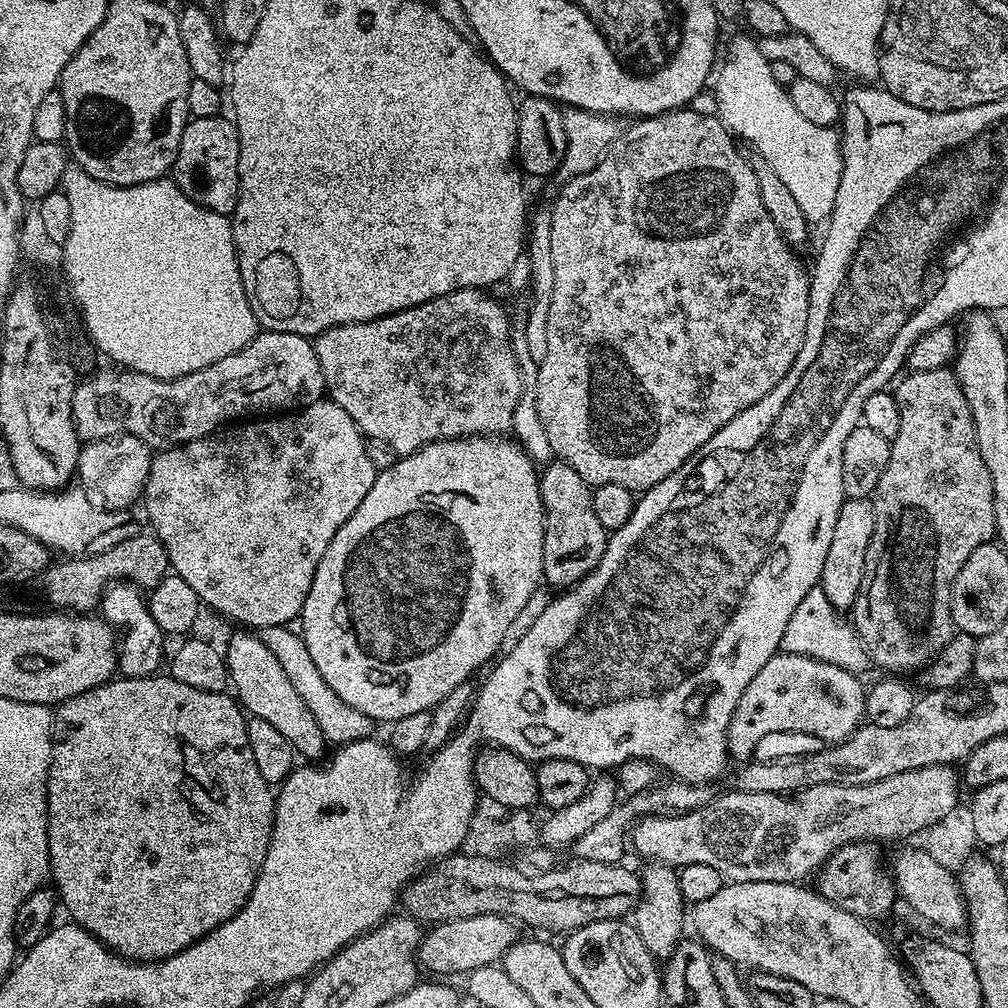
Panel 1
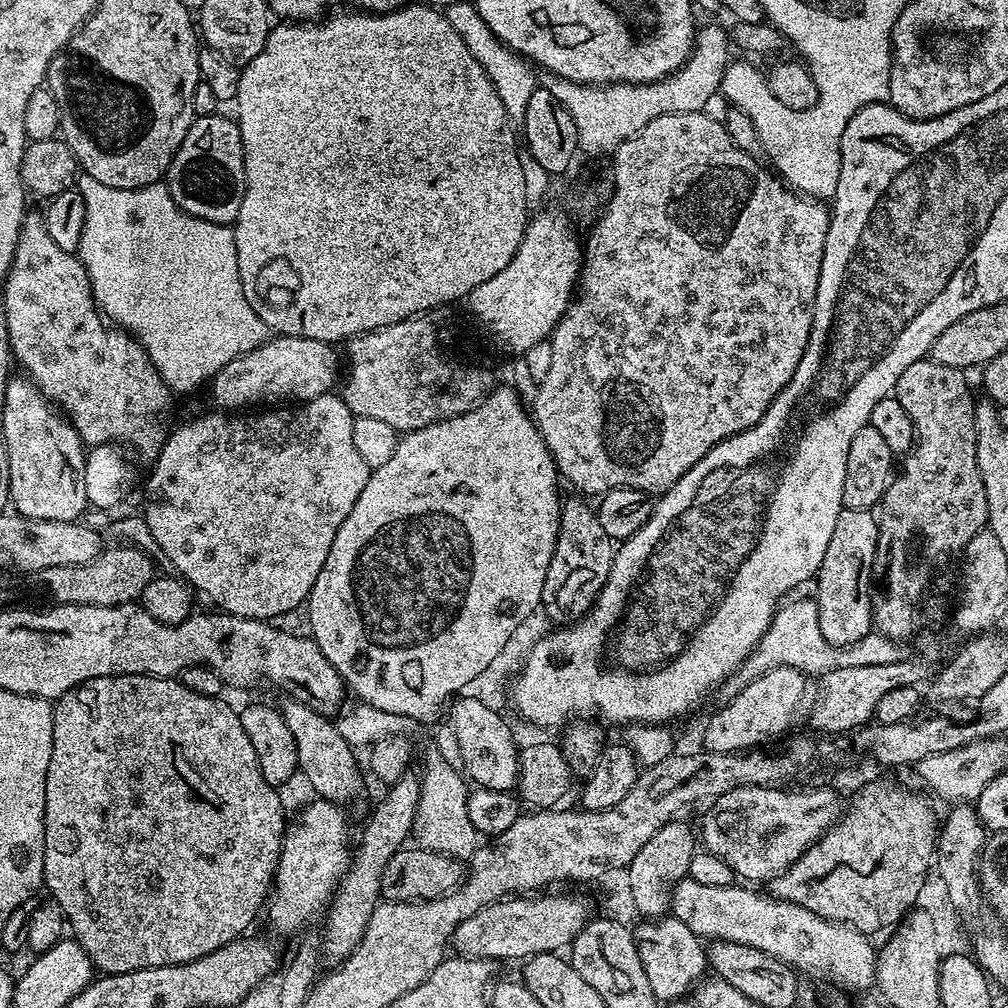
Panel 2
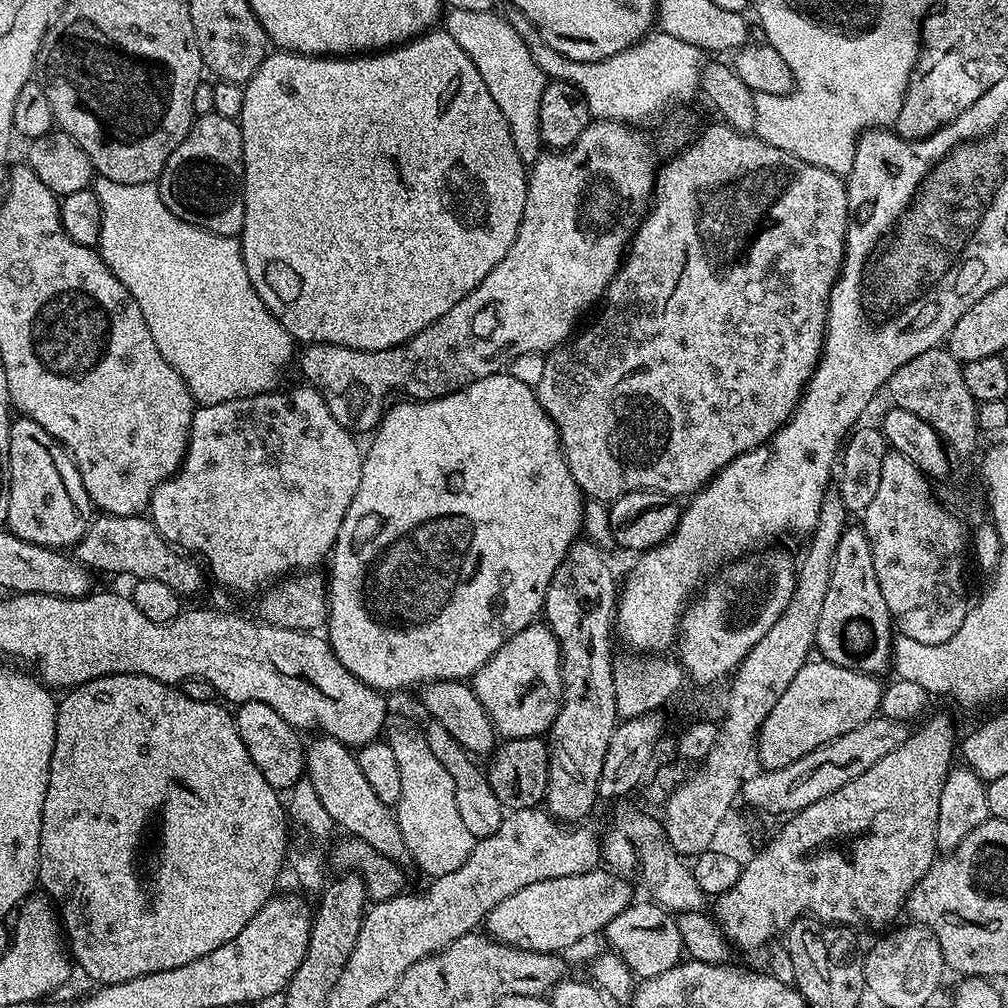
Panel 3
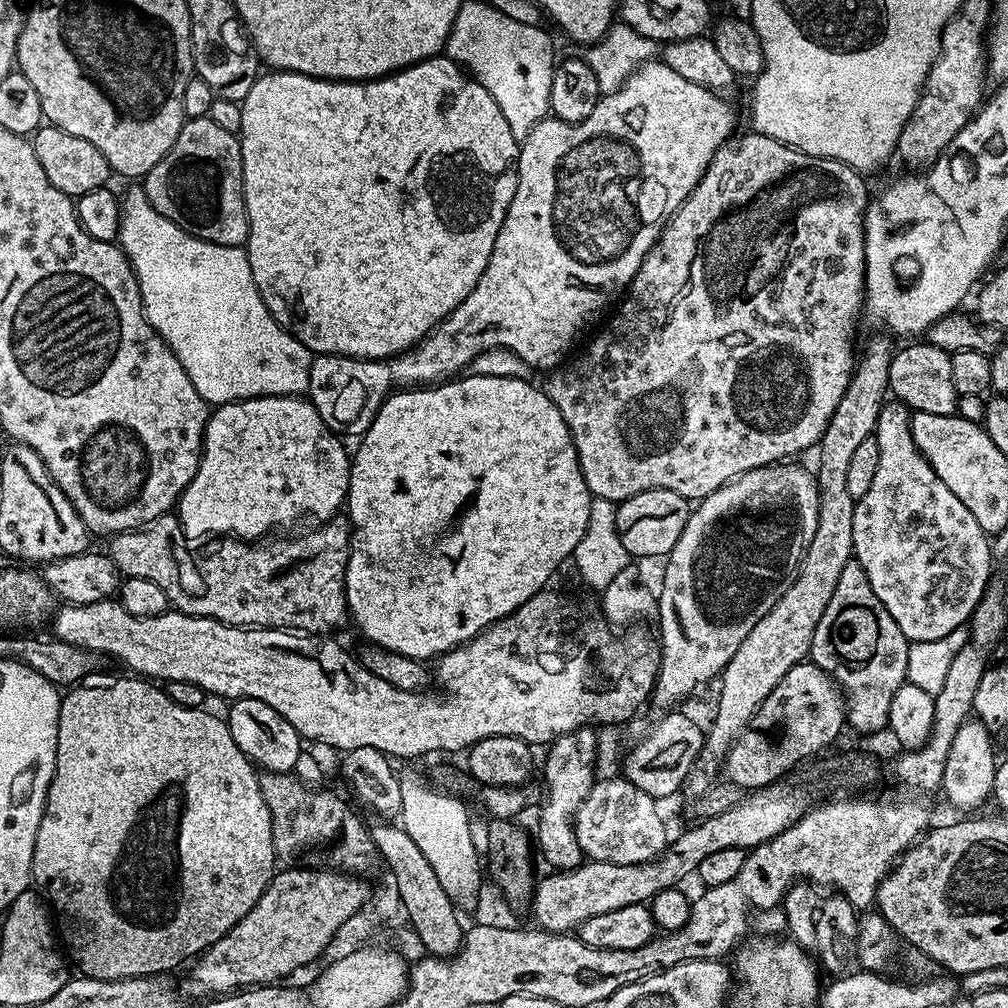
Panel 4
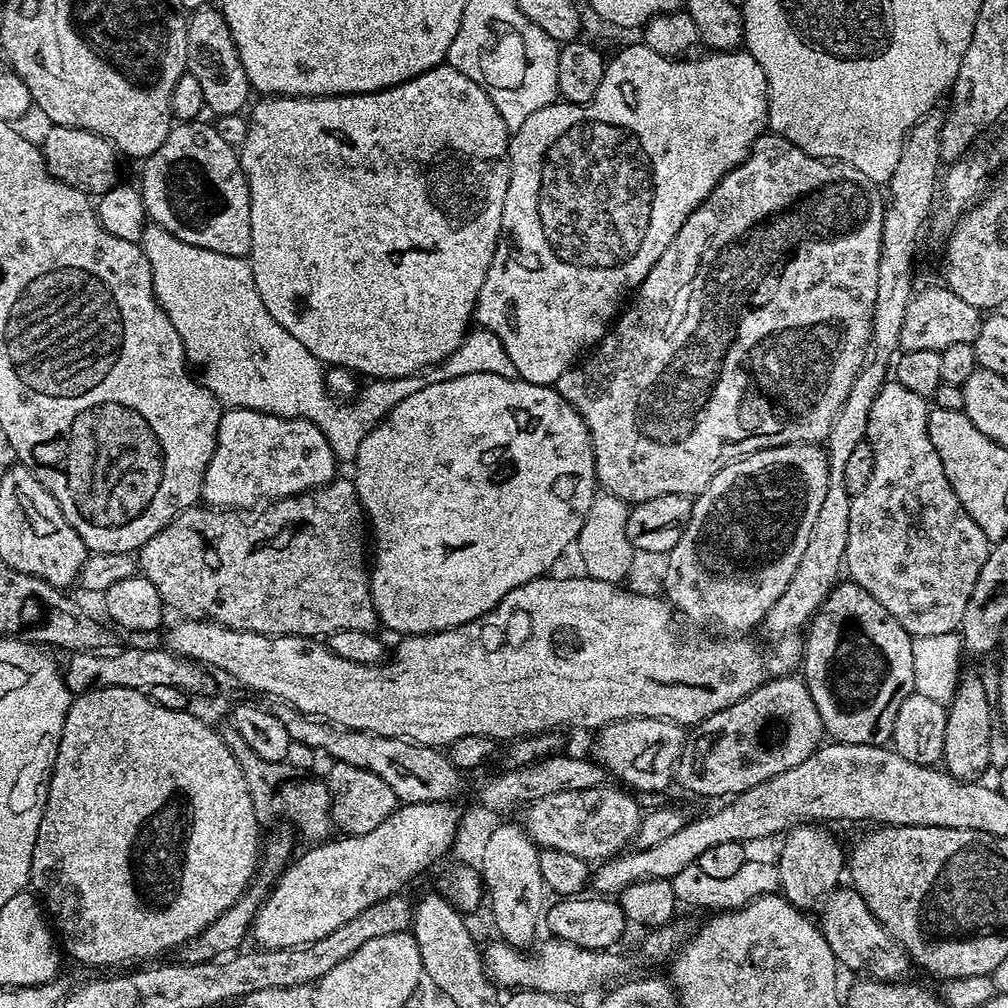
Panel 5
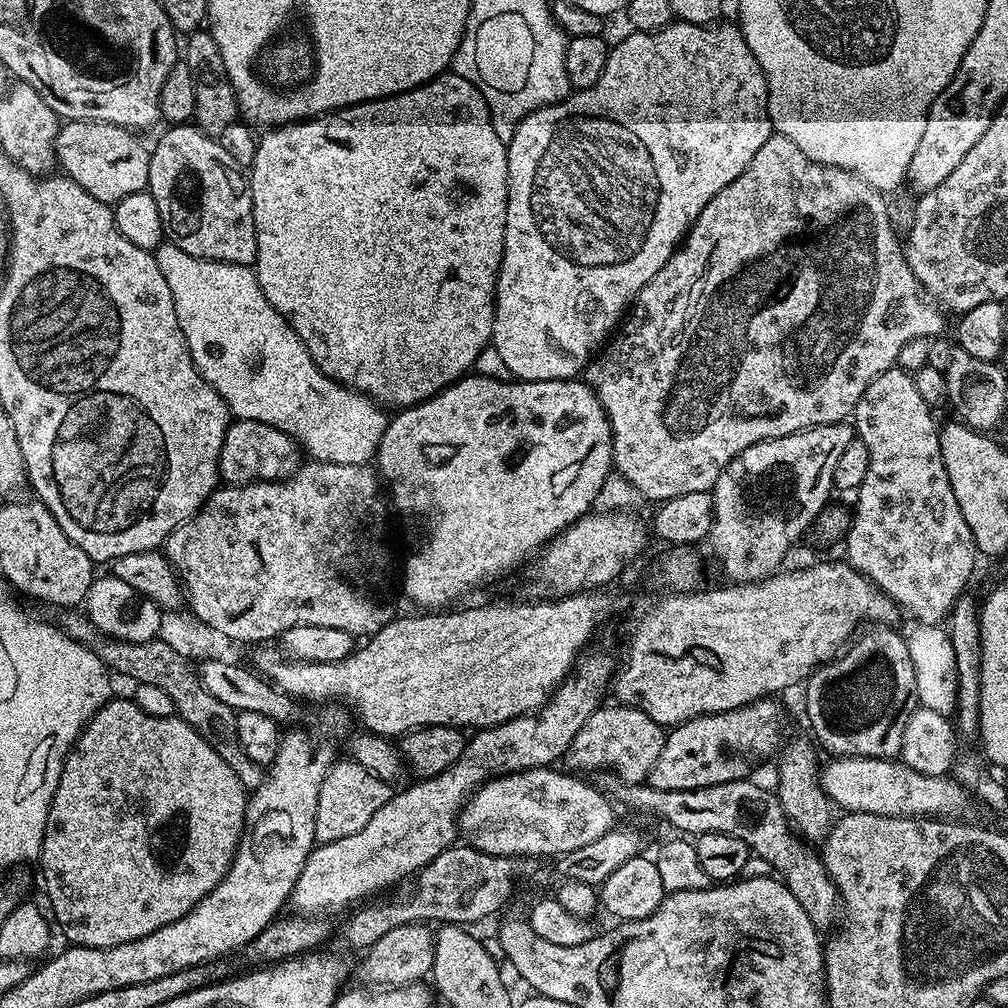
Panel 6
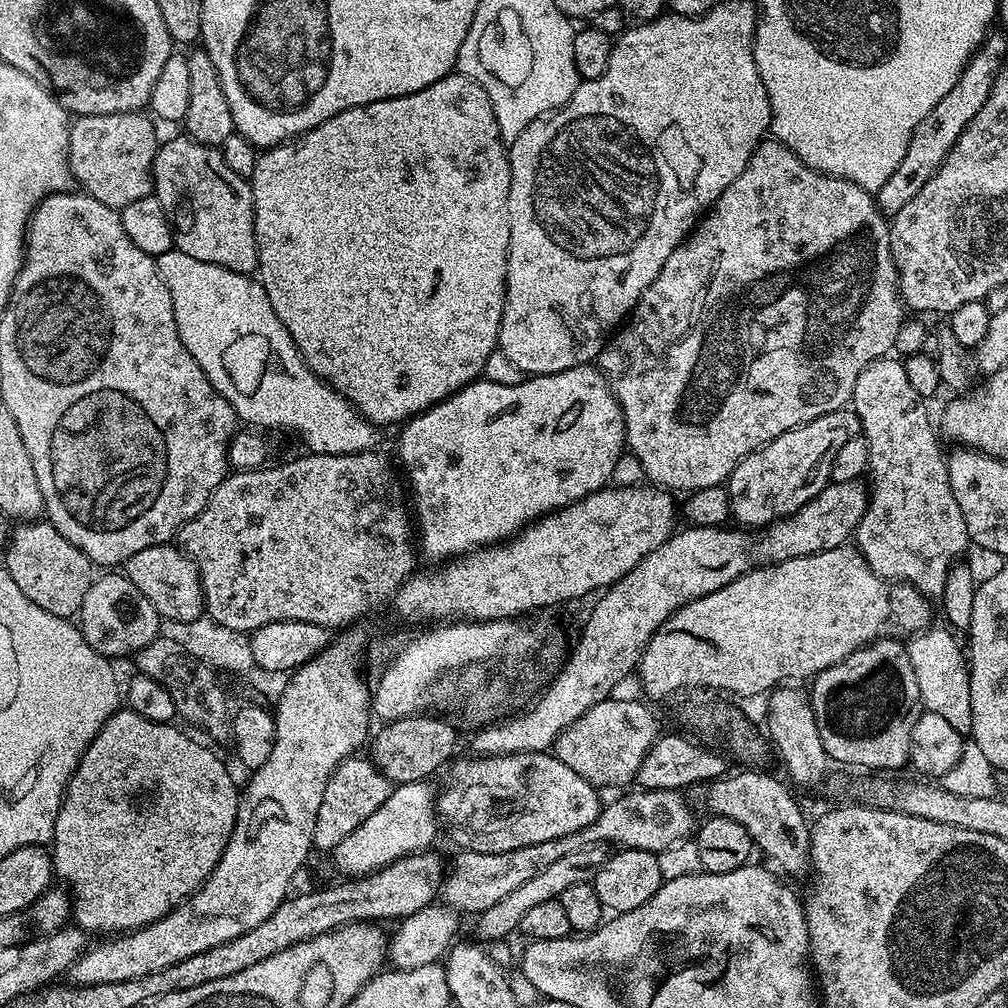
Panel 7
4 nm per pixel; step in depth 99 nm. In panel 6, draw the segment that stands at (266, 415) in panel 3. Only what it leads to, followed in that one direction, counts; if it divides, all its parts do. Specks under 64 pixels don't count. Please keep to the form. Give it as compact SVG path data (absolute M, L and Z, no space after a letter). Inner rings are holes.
M233 419L222 438L220 478L225 485L255 484L257 480L284 480L302 463L302 449L274 426L253 420Z

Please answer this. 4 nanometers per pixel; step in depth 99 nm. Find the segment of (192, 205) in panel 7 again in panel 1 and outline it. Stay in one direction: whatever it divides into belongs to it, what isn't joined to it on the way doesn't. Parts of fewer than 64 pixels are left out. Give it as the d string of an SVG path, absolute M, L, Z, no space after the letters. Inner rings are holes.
M223 115L189 119L170 176L184 191L186 198L198 202L198 206L206 206L206 210L228 216L236 209L236 200L240 196L240 139L235 123L224 119Z

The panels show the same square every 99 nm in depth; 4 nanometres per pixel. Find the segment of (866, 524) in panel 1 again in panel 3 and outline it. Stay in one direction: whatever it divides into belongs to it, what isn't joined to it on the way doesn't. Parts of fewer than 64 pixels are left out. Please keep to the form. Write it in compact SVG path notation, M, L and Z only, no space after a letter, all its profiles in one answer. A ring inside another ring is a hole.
M849 526L844 529L838 542L830 590L826 590L826 602L822 602L822 615L818 617L815 647L823 659L838 666L880 674L884 667L889 667L893 639L892 615L886 606L886 598L882 598L878 574L874 574L874 558L868 535L863 527Z

